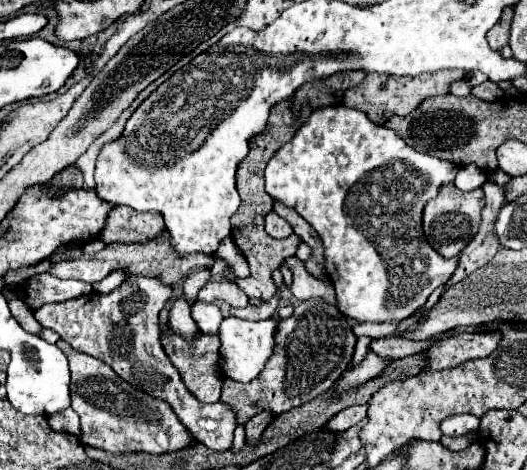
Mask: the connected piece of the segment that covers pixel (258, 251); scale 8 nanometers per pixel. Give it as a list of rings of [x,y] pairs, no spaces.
[[[291,99],[275,105],[271,109],[271,115],[269,115],[269,123],[267,123],[267,131],[263,131],[263,135],[257,135],[251,143],[251,151],[247,155],[247,159],[243,159],[243,163],[239,163],[239,171],[237,171],[237,191],[241,195],[241,205],[237,209],[237,213],[231,217],[231,225],[233,225],[233,231],[231,235],[235,237],[235,243],[237,247],[243,251],[247,263],[249,263],[249,269],[251,269],[251,275],[245,277],[245,279],[237,279],[235,283],[239,285],[239,289],[247,295],[247,297],[257,297],[257,299],[263,299],[263,297],[273,297],[277,293],[277,285],[273,281],[273,271],[281,267],[283,259],[285,257],[291,257],[295,255],[295,251],[299,249],[299,245],[303,243],[299,235],[289,235],[285,239],[273,239],[265,233],[263,229],[263,217],[269,213],[269,209],[273,207],[273,199],[267,195],[265,191],[265,181],[263,181],[263,171],[265,171],[265,165],[267,161],[287,143],[291,141],[291,137],[295,137],[295,133],[299,131],[299,127],[307,121],[307,117],[311,115],[311,109],[309,107],[303,107],[303,111],[299,113],[299,117],[293,117],[291,115]]]

